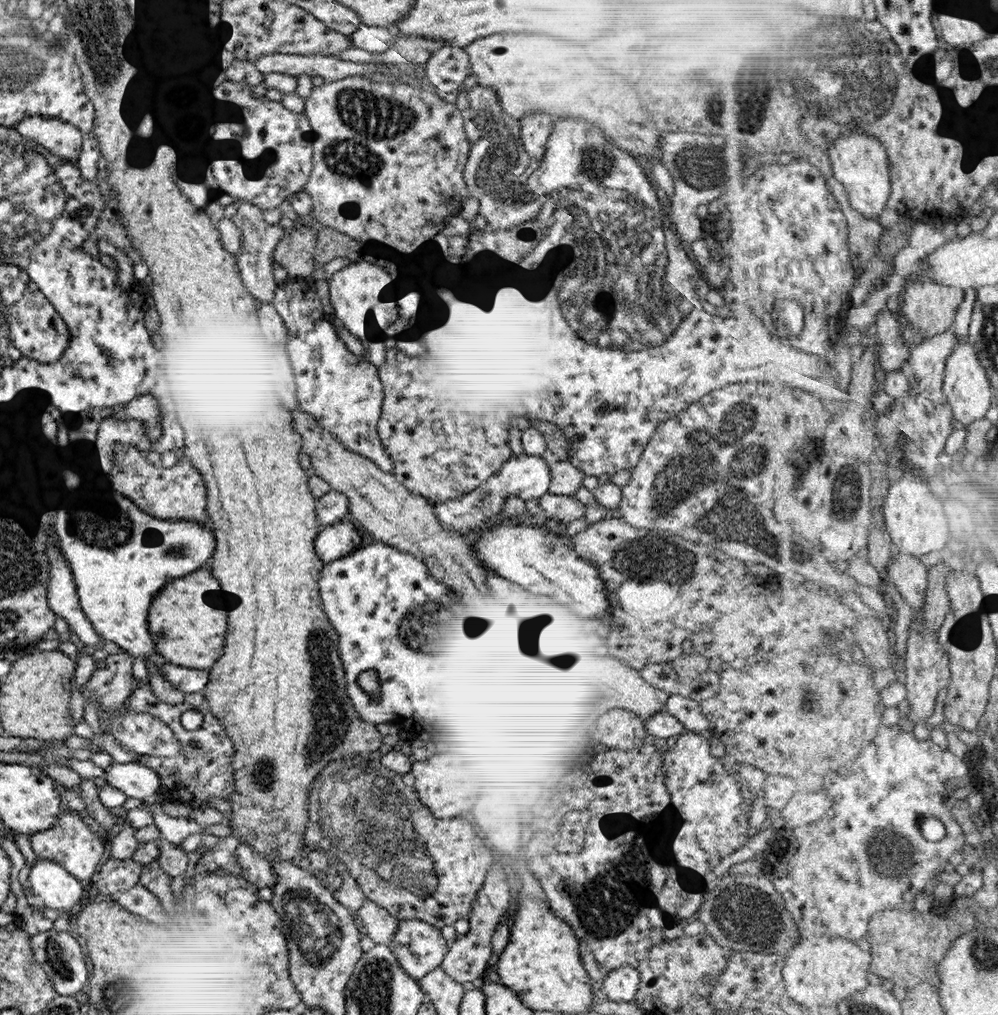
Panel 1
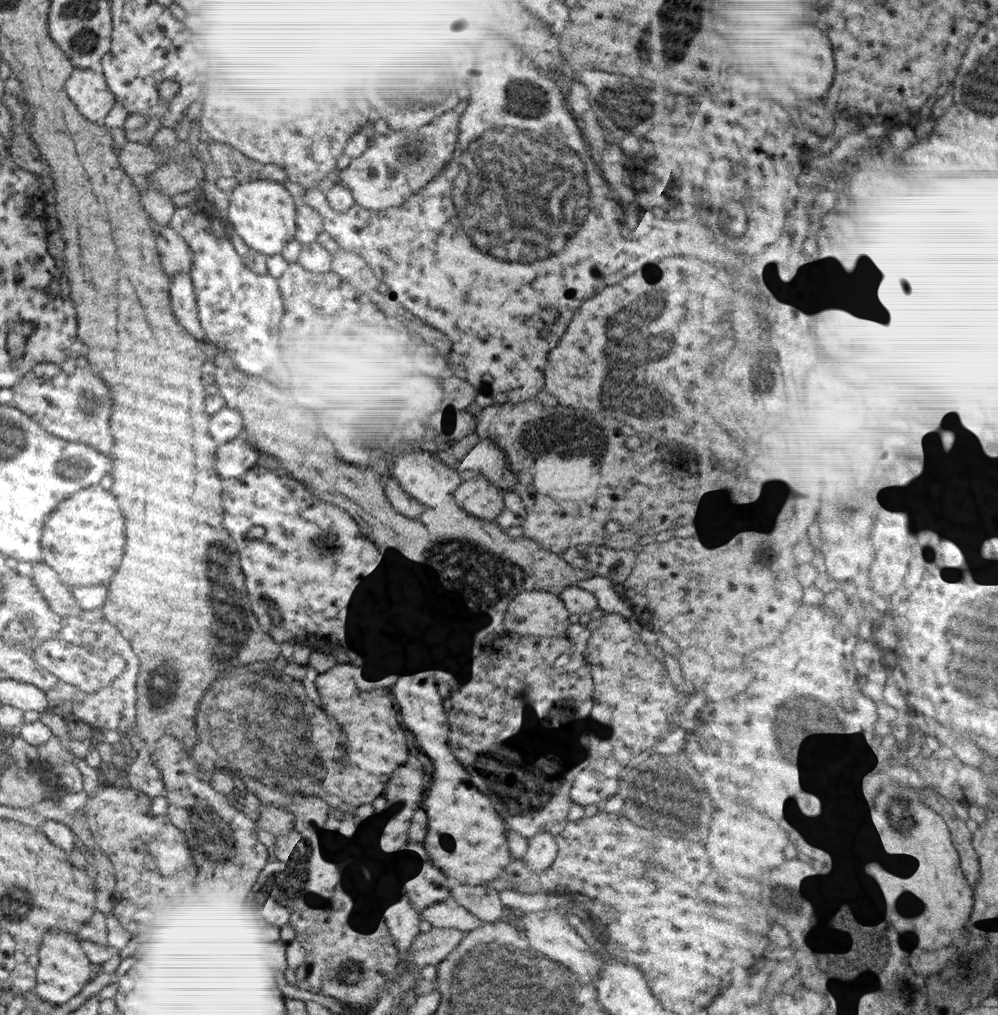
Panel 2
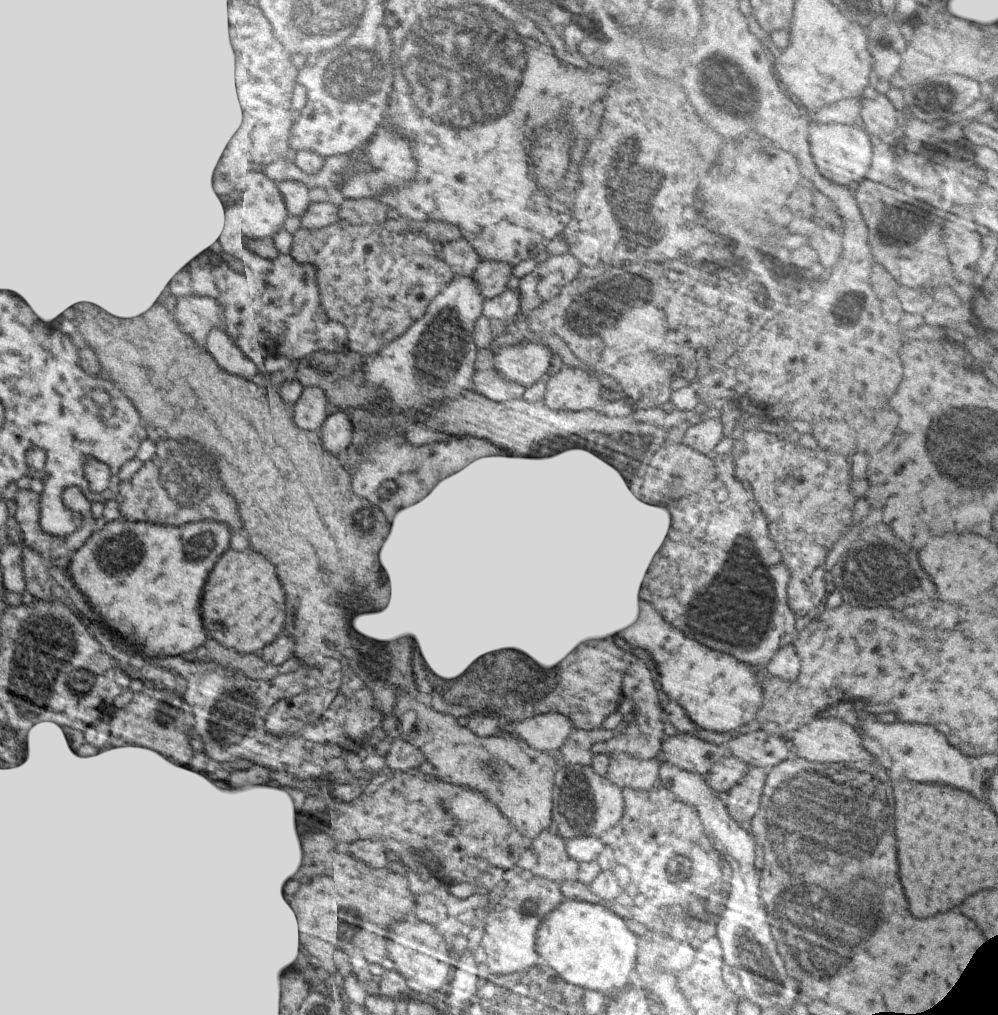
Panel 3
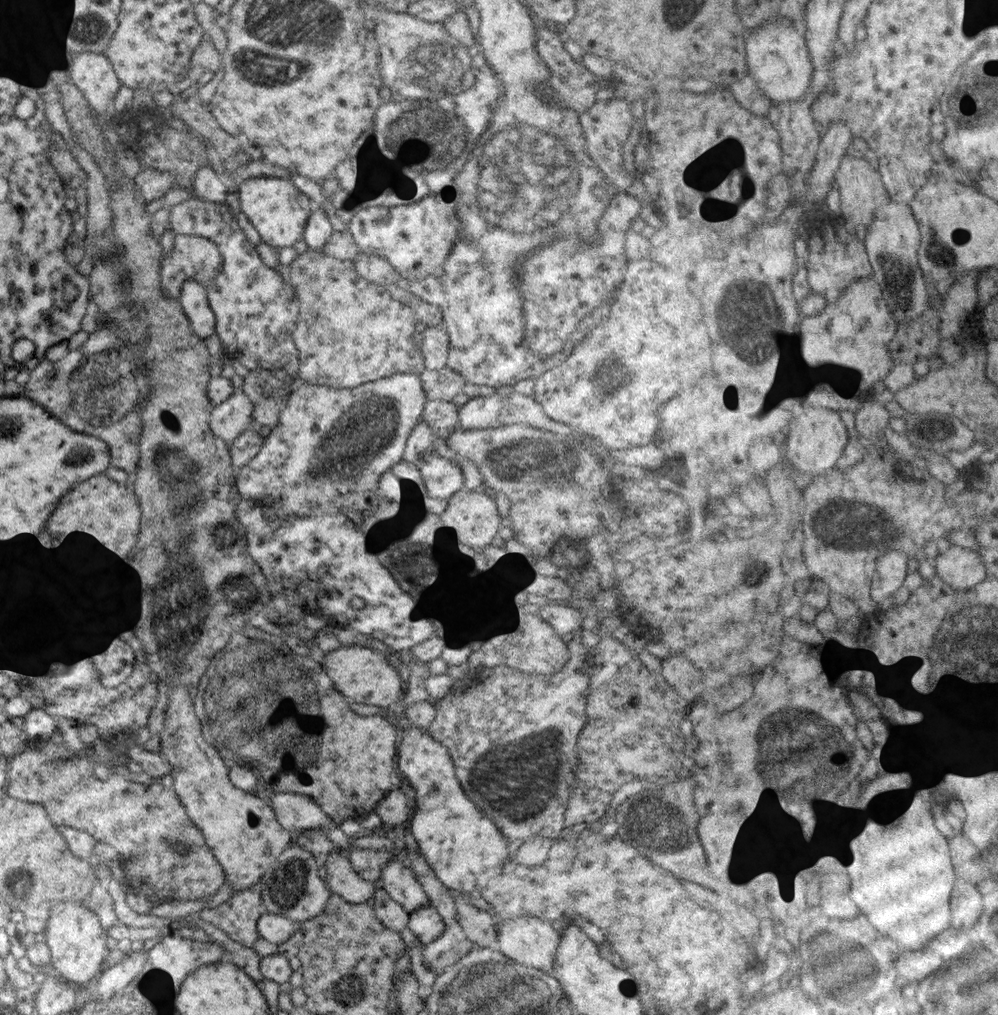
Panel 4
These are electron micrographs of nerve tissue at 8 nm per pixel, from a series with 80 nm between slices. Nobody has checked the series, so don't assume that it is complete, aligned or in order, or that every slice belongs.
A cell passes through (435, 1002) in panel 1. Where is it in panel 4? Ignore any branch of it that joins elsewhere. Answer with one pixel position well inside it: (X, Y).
(342, 881)

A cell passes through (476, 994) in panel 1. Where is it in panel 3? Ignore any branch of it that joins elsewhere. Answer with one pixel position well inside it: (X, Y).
(743, 932)

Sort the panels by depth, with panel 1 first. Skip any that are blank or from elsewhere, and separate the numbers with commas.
1, 2, 3, 4

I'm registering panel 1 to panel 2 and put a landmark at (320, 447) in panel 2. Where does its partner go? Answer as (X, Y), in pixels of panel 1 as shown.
(422, 532)

